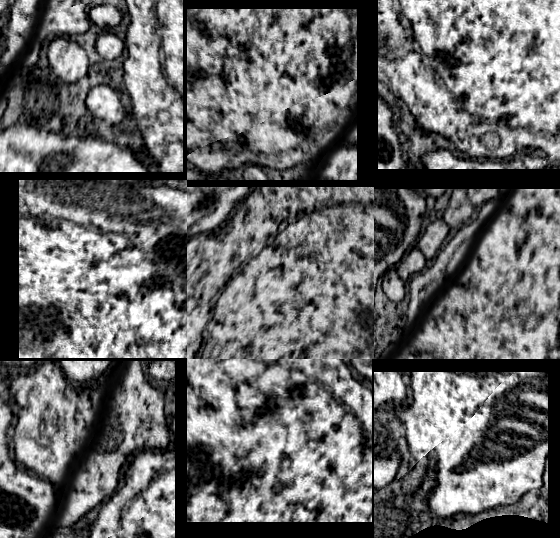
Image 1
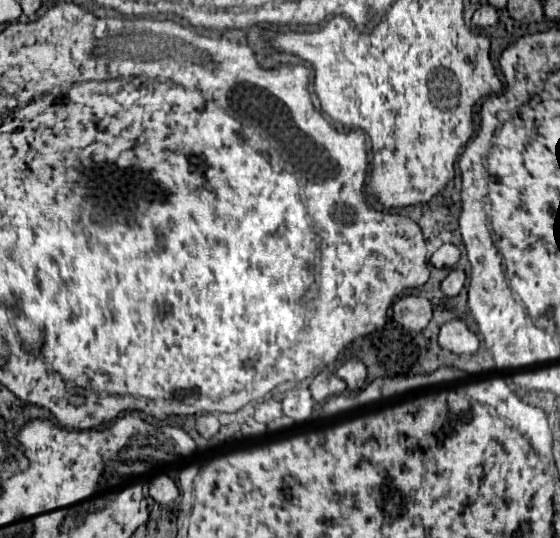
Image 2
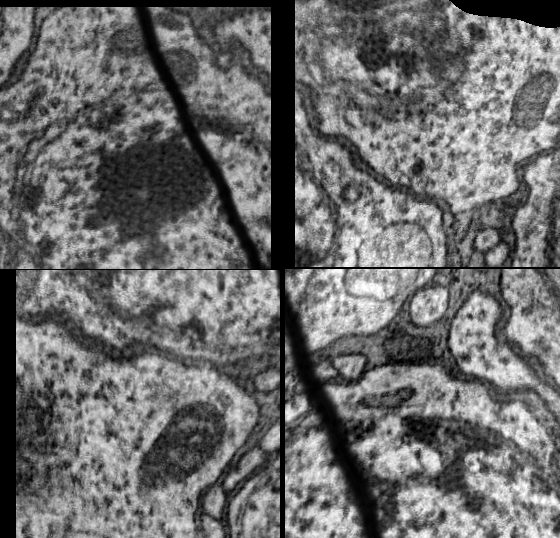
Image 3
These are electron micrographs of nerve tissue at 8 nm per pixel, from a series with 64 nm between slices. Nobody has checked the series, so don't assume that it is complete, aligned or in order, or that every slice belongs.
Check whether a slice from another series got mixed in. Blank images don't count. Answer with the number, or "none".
none

